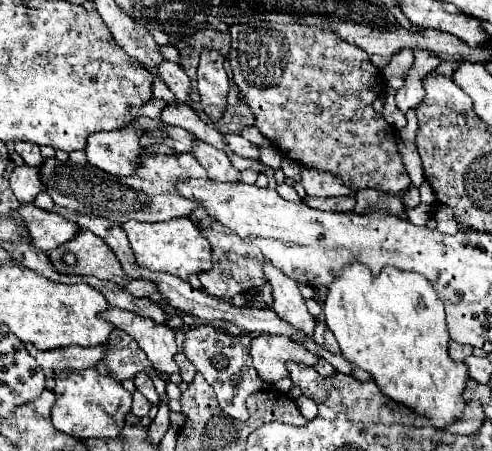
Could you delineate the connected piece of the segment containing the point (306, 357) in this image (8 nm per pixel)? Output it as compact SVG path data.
M256 336L250 344L250 356L256 372L264 382L278 382L288 376L286 362L304 362L308 366L316 364L318 356L308 352L302 344L292 342L288 336Z

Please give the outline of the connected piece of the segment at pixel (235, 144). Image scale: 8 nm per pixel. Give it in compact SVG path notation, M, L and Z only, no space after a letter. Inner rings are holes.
M226 134L226 140L228 140L228 148L244 158L260 158L260 150L256 144L248 142L246 138L242 138L240 134Z

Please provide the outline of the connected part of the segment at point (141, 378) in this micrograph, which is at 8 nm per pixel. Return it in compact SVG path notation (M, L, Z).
M140 372L140 374L134 378L134 384L136 384L136 390L138 390L140 394L144 394L152 404L158 404L158 394L156 394L154 384L152 384L152 380L148 378L146 372Z

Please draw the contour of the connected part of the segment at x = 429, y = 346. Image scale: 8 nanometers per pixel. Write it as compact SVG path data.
M364 264L346 266L340 278L328 288L324 304L326 326L334 332L342 356L372 376L382 394L390 400L410 408L412 412L426 416L434 428L446 428L464 418L466 400L462 398L468 368L464 362L456 362L448 356L448 330L444 322L444 306L428 280L416 272L400 271L393 267L372 276Z

